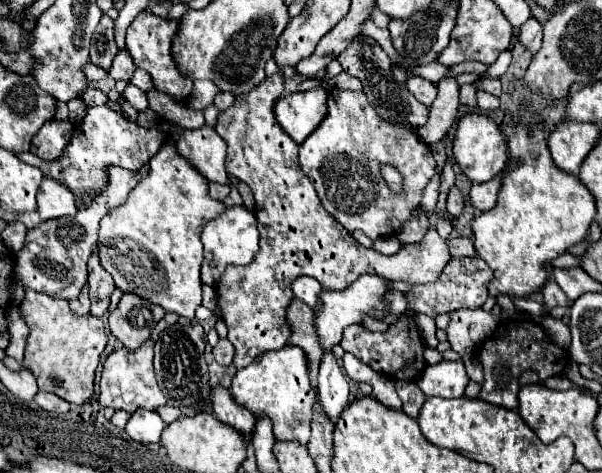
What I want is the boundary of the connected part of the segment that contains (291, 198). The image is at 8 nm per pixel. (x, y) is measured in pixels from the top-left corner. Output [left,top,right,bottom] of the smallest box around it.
[215,72,451,370]

